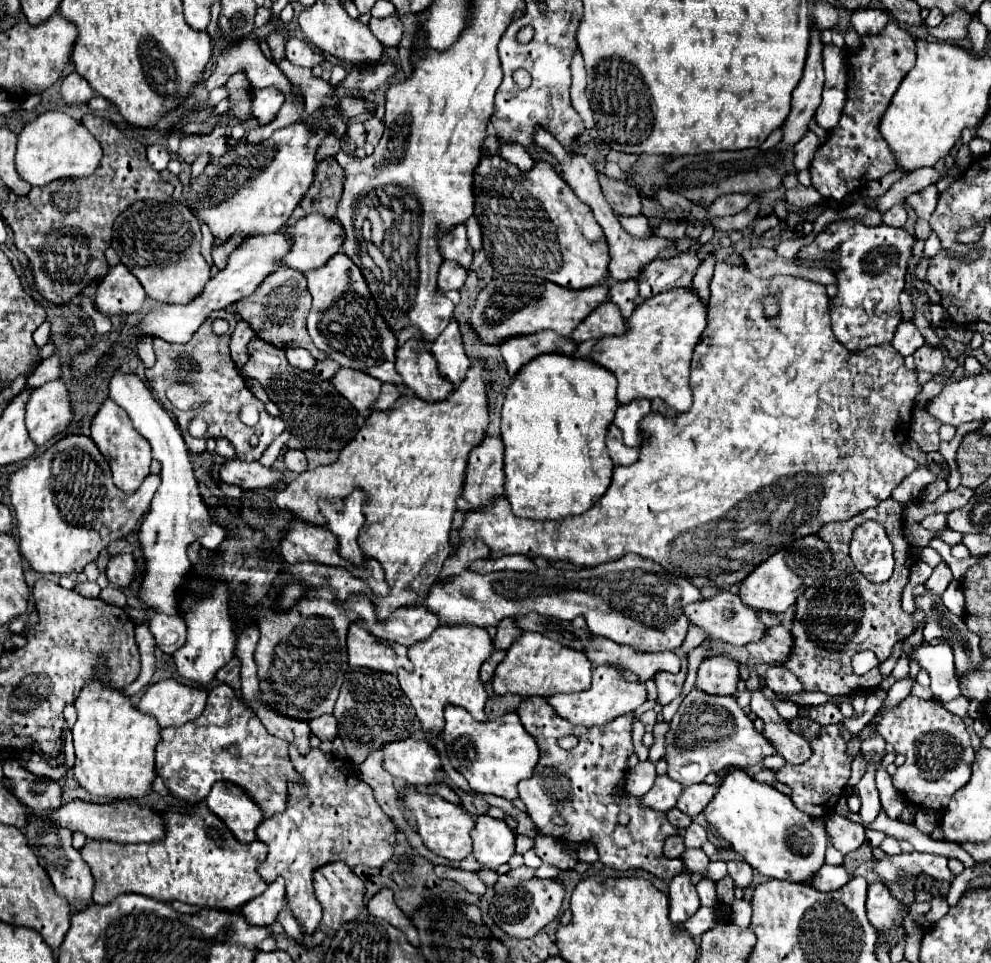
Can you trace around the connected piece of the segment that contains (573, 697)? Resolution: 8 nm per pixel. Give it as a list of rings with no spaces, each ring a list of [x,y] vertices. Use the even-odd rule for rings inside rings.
[[[616,665],[596,667],[594,675],[592,675],[592,687],[588,691],[562,693],[562,695],[548,697],[548,703],[550,703],[550,707],[554,707],[556,715],[560,715],[562,719],[566,719],[574,725],[584,725],[584,727],[606,725],[624,713],[632,713],[644,701],[646,701],[646,687],[640,681],[628,683]]]

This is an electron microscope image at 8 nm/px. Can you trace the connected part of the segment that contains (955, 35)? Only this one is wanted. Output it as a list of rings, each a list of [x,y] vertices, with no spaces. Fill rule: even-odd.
[[[954,11],[944,17],[944,21],[938,27],[926,27],[928,33],[932,33],[940,41],[962,41],[968,37],[968,23],[974,15],[968,11]]]

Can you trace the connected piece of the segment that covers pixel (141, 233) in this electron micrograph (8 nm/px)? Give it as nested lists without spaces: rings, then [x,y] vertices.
[[[138,201],[122,211],[112,225],[112,249],[142,283],[148,297],[160,303],[190,303],[210,279],[210,267],[200,255],[200,223],[180,201]]]

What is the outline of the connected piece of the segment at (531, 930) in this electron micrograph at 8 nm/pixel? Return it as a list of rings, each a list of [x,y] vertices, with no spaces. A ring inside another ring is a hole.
[[[500,875],[494,885],[494,899],[488,907],[488,915],[512,939],[530,939],[560,915],[562,899],[564,887],[554,879],[532,877],[530,881],[516,881],[514,877]]]

